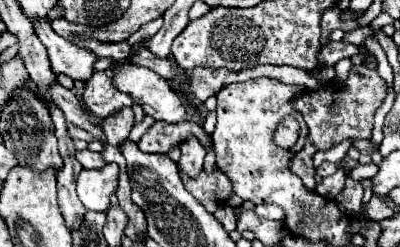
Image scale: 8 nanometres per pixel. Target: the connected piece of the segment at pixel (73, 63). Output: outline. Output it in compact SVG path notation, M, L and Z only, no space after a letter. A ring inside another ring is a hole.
M36 19L32 23L34 23L34 33L48 49L50 65L56 75L64 73L64 75L68 75L72 79L80 79L80 81L88 81L92 77L94 65L98 61L98 57L92 51L82 49L82 47L66 41L58 33L54 33L54 29L48 25L46 19Z

